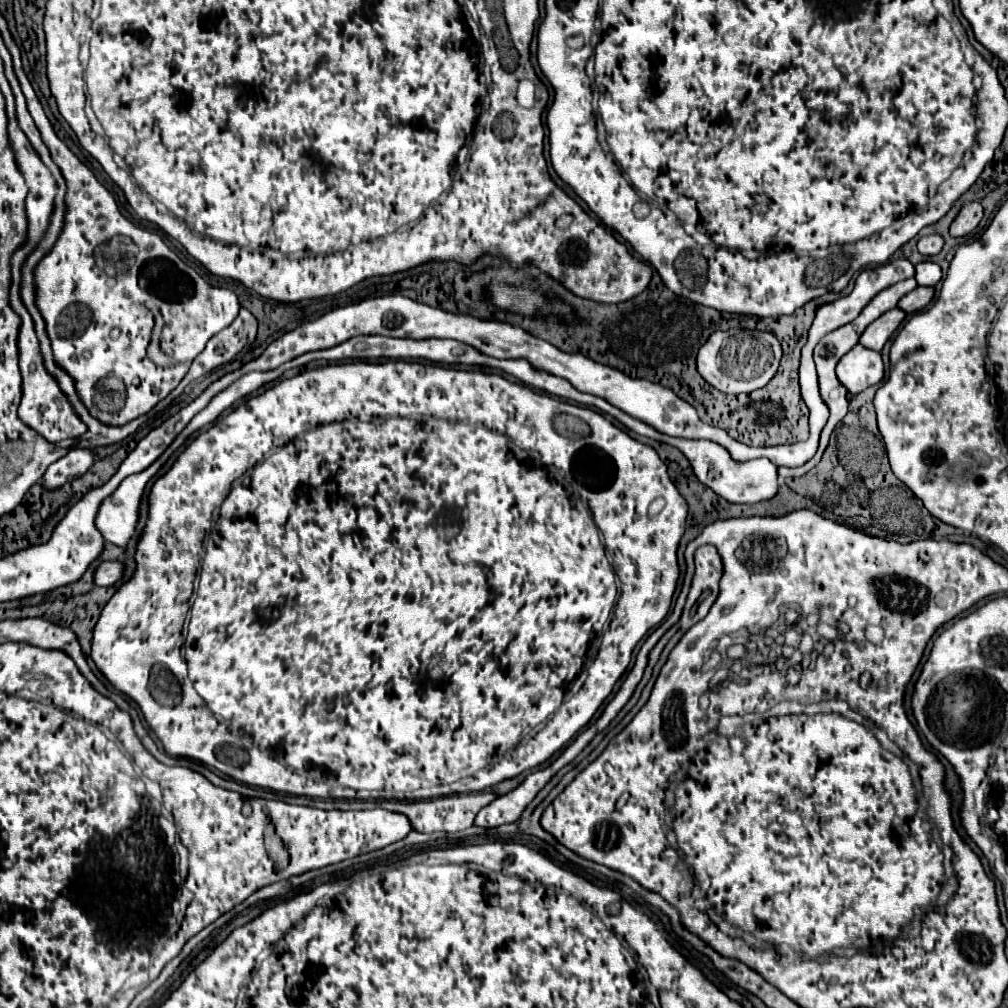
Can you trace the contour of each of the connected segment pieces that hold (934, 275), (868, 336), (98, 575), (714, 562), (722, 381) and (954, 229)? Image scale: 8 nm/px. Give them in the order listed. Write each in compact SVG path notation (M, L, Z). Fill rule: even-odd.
M921 262L915 266L915 278L921 286L935 286L941 280L941 266L935 262Z
M893 308L893 310L885 312L873 324L867 326L867 330L861 334L859 344L863 344L863 346L879 352L883 348L883 344L891 338L891 334L901 326L903 318L905 318L905 312L899 310L899 308Z
M101 562L101 566L95 572L95 584L97 586L111 586L123 578L123 572L125 572L123 562Z
M701 546L695 552L695 578L689 596L697 596L695 620L703 620L719 596L719 580L723 576L721 556L715 546Z
M717 330L709 336L709 340L699 348L697 354L697 370L699 374L717 390L727 394L749 394L753 390L763 388L779 370L783 358L781 342L771 332L757 332L757 330ZM721 346L723 346L723 368L721 368ZM739 356L739 362L737 362Z
M969 202L961 208L959 216L951 224L951 236L967 236L983 218L983 206L979 202Z

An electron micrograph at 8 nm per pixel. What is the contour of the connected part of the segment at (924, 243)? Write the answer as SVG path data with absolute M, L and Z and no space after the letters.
M939 234L923 236L923 238L919 238L919 242L917 242L917 250L919 250L923 256L939 254L941 248L943 248L943 238L941 238Z

